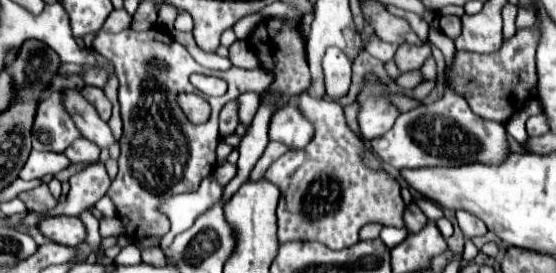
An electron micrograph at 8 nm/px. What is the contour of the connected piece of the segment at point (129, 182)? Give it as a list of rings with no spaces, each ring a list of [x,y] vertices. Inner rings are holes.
[[[151,28],[147,32],[133,32],[133,30],[123,30],[121,34],[103,34],[99,32],[97,38],[93,40],[93,48],[107,58],[113,68],[115,74],[119,78],[119,106],[121,106],[121,118],[123,118],[123,136],[121,136],[121,156],[119,156],[119,172],[115,176],[115,180],[111,182],[107,196],[111,198],[111,202],[115,204],[117,216],[123,222],[125,228],[125,236],[129,236],[131,240],[143,240],[143,236],[163,236],[169,232],[169,222],[165,216],[159,214],[159,204],[175,192],[195,192],[201,184],[203,178],[211,176],[211,172],[215,170],[215,148],[219,144],[219,130],[217,130],[217,116],[219,110],[223,108],[223,104],[235,100],[239,94],[243,92],[257,92],[263,94],[269,84],[273,82],[273,76],[269,72],[265,72],[263,68],[255,68],[255,70],[243,70],[243,68],[229,68],[225,72],[221,70],[209,70],[205,66],[199,66],[193,56],[187,52],[185,46],[181,46],[179,42],[173,40],[173,36],[159,28]],[[149,60],[163,60],[169,64],[169,68],[165,72],[157,72],[157,70],[149,70],[147,62]],[[195,72],[203,72],[203,74],[211,74],[211,76],[219,76],[223,80],[227,80],[229,90],[225,96],[219,98],[209,98],[209,106],[211,106],[211,118],[205,124],[193,124],[187,120],[187,116],[183,114],[183,110],[179,108],[179,104],[175,102],[175,96],[179,92],[197,92],[195,86],[191,86],[189,76]]]

